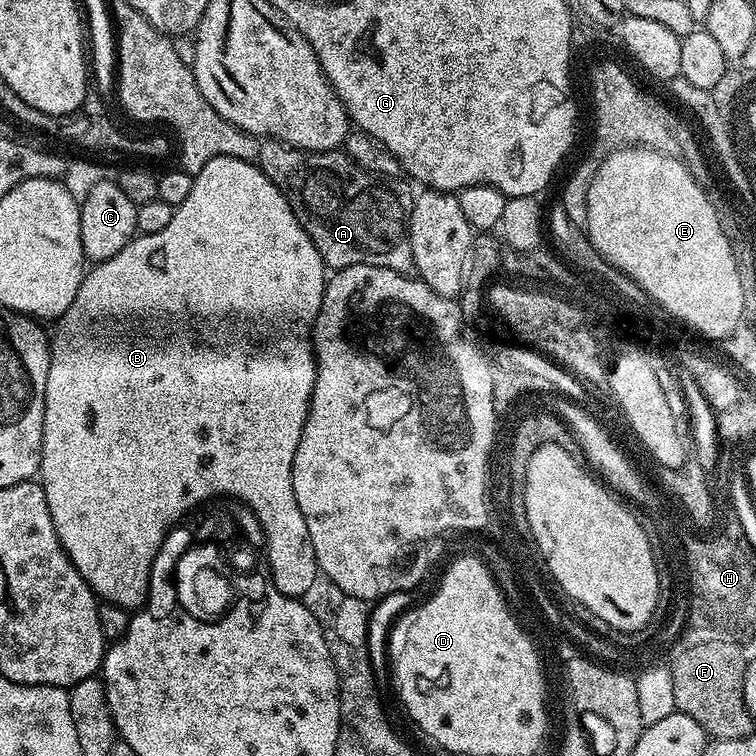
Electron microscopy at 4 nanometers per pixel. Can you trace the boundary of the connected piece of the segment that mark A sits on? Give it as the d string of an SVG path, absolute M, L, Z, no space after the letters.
M282 146L274 154L276 166L271 171L272 181L285 194L290 194L292 211L308 231L320 257L329 269L339 270L350 266L388 267L401 273L413 271L411 238L409 236L409 217L406 208L388 188L379 184L375 175L357 164L344 150L331 152L302 152Z

